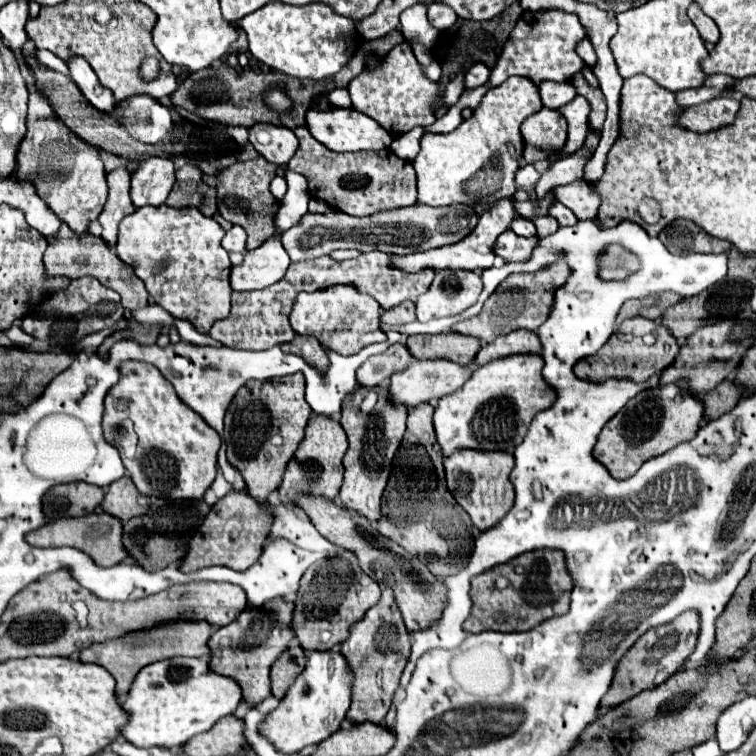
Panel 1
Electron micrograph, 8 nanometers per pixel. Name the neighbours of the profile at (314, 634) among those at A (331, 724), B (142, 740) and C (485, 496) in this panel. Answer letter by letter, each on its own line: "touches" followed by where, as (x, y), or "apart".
A: touches (322, 650)
B: apart
C: apart

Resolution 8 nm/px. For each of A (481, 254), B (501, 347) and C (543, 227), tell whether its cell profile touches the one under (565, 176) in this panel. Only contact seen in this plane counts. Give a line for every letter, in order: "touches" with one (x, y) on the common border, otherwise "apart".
A: apart
B: apart
C: apart

